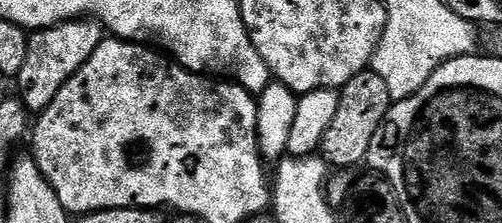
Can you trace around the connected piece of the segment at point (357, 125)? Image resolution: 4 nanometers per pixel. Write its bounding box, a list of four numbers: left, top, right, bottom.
[318,70,393,169]

